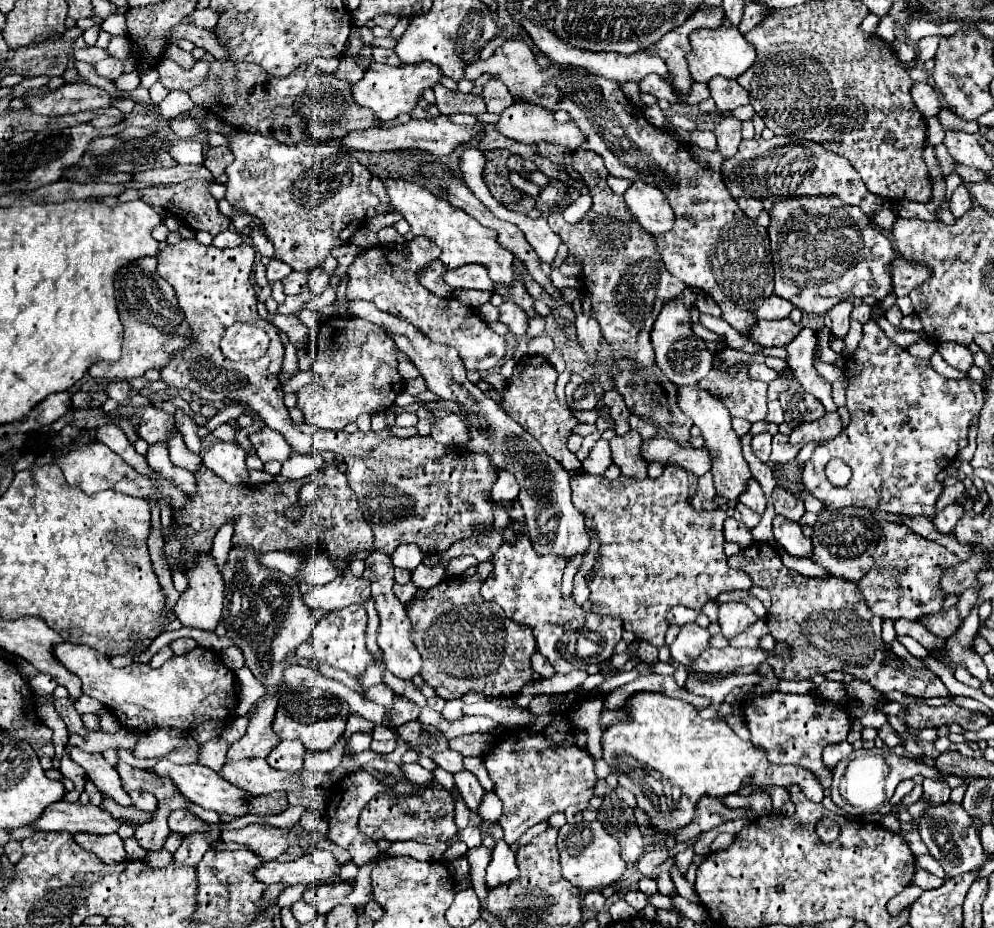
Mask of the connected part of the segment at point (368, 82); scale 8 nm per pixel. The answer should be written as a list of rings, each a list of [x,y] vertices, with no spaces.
[[[373,63],[365,71],[365,77],[353,85],[353,95],[359,105],[373,109],[381,121],[391,121],[401,113],[411,113],[417,107],[419,99],[423,97],[423,91],[439,85],[441,79],[443,79],[443,71],[439,71],[439,67],[431,63],[399,65],[399,67]]]

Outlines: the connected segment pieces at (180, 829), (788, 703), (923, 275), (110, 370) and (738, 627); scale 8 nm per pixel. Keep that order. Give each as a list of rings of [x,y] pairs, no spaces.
[[[173,811],[169,815],[169,829],[171,833],[181,833],[181,835],[189,835],[195,831],[207,831],[209,827],[203,825],[201,821],[197,821],[189,811]]]
[[[773,691],[767,695],[755,695],[743,701],[743,719],[751,731],[751,743],[763,749],[767,759],[775,765],[799,765],[813,771],[819,783],[829,789],[833,773],[827,771],[821,753],[829,743],[841,743],[847,739],[851,717],[849,705],[857,703],[851,693],[845,693],[841,701],[827,701],[817,693],[793,695]]]
[[[893,259],[891,261],[891,281],[893,281],[893,291],[895,295],[909,295],[909,291],[923,283],[929,277],[925,267],[913,267],[911,263],[903,259]]]
[[[143,257],[123,267],[115,281],[115,295],[125,329],[121,357],[111,365],[105,361],[97,361],[89,367],[89,375],[129,381],[135,377],[143,377],[149,369],[163,369],[169,355],[173,355],[179,347],[185,347],[185,343],[189,343],[189,337],[185,315],[183,311],[179,311],[173,287],[155,271],[155,257]]]
[[[723,603],[719,607],[719,625],[721,625],[721,633],[731,639],[733,635],[745,631],[749,625],[753,625],[757,621],[757,615],[753,613],[753,609],[745,603]]]

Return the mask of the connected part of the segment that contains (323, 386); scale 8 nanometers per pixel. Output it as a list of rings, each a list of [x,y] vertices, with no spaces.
[[[335,315],[319,325],[317,331],[313,331],[315,337],[315,377],[309,385],[301,387],[297,391],[297,407],[303,411],[305,421],[319,427],[319,429],[343,429],[347,423],[353,423],[361,413],[383,413],[393,403],[395,397],[403,391],[403,379],[397,371],[397,351],[395,343],[385,335],[385,331],[373,323],[367,323],[365,319],[357,317],[341,317]]]

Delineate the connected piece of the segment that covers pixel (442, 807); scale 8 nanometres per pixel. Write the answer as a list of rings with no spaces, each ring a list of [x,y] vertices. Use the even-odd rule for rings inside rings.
[[[435,785],[433,789],[425,789],[413,795],[401,795],[393,789],[387,789],[375,795],[361,811],[359,831],[371,837],[373,841],[389,839],[389,841],[419,841],[419,843],[437,843],[449,841],[457,833],[457,825],[453,821],[453,797],[447,789]]]

